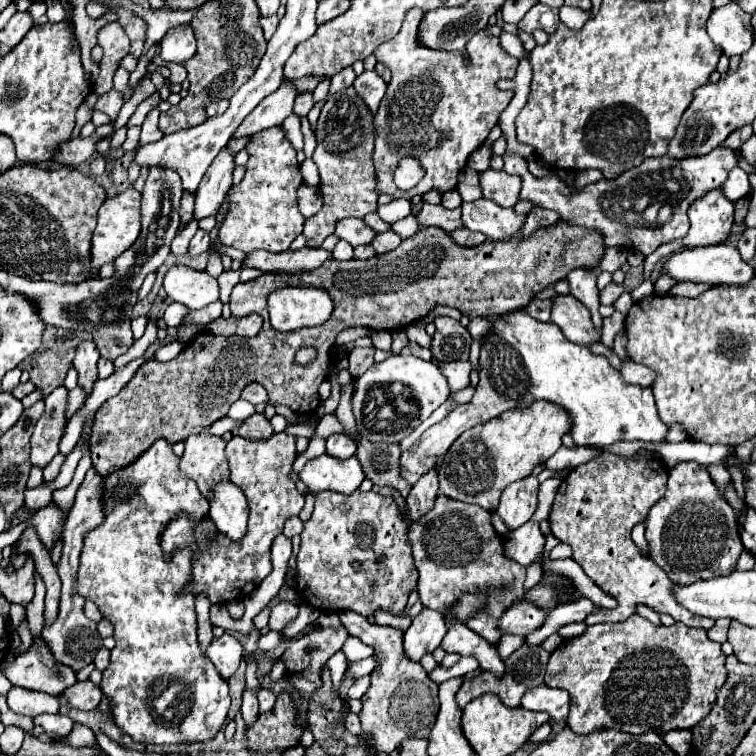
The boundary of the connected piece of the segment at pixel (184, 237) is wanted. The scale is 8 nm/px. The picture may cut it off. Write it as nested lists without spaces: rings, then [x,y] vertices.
[[[195,217],[177,233],[177,237],[173,239],[173,243],[171,243],[171,251],[175,253],[175,255],[183,255],[185,251],[187,251],[187,247],[189,247],[189,241],[193,239],[193,235],[195,235],[195,231],[199,229],[199,225],[197,225],[197,221],[195,221]]]

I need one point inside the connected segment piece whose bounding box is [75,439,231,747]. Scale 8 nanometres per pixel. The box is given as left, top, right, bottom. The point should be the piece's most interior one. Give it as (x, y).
(122, 570)

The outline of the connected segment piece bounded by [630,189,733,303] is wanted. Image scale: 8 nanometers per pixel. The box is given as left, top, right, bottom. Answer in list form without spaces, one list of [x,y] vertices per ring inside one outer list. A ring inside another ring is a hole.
[[[721,189],[709,191],[705,197],[701,197],[701,199],[693,201],[693,205],[689,207],[689,221],[691,221],[691,229],[689,229],[689,233],[687,233],[687,237],[685,237],[685,239],[670,241],[645,258],[644,281],[630,293],[635,303],[653,294],[654,284],[650,280],[650,275],[654,270],[654,264],[656,264],[662,257],[669,256],[671,253],[680,251],[681,247],[719,245],[719,243],[723,243],[723,241],[729,237],[729,233],[731,233],[731,225],[733,225],[733,203],[731,203],[731,201],[727,201],[727,199],[723,197]]]

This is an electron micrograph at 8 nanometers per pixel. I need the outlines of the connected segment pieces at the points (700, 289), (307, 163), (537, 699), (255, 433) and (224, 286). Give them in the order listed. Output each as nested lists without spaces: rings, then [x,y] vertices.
[[[691,281],[679,282],[673,286],[668,293],[673,296],[695,298],[710,288],[706,283],[693,283]]]
[[[306,158],[303,163],[300,164],[300,172],[303,177],[303,182],[307,185],[318,186],[320,183],[319,172],[317,166],[312,159]]]
[[[539,685],[521,697],[521,707],[529,711],[545,711],[553,721],[567,721],[569,715],[569,693],[565,689],[553,689]]]
[[[255,413],[251,417],[247,417],[237,429],[225,433],[223,439],[229,441],[235,435],[241,435],[241,437],[247,437],[247,439],[265,439],[265,437],[273,435],[273,429],[271,429],[271,425],[269,425],[269,421],[265,419],[263,413]]]
[[[223,271],[219,277],[217,277],[217,283],[219,283],[219,293],[221,293],[221,301],[227,303],[229,301],[229,295],[231,295],[231,289],[233,285],[239,283],[239,271]]]

